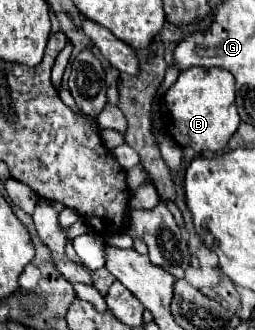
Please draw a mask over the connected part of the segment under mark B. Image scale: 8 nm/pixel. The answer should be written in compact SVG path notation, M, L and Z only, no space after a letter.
M189 68L181 72L177 82L163 96L163 108L165 108L165 124L173 140L183 148L193 148L197 154L219 152L221 148L225 148L225 144L239 126L239 114L235 108L235 78L231 78L231 74L223 68Z

